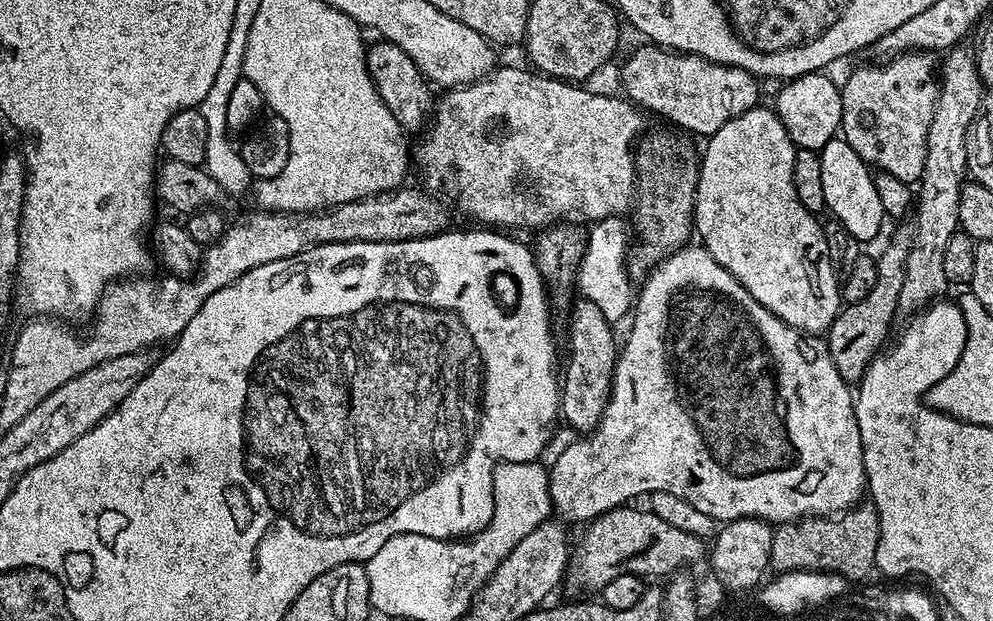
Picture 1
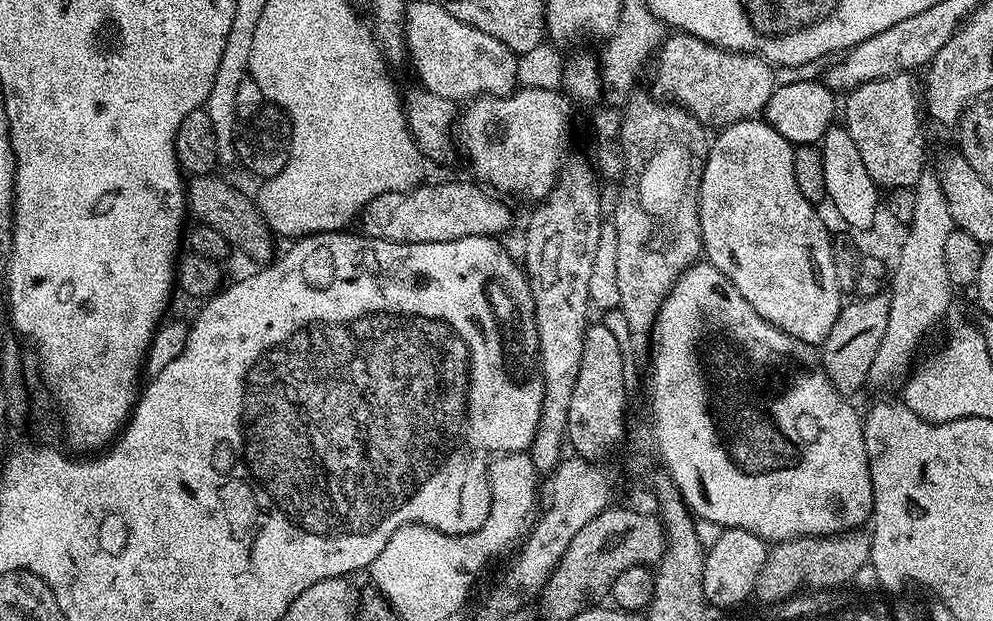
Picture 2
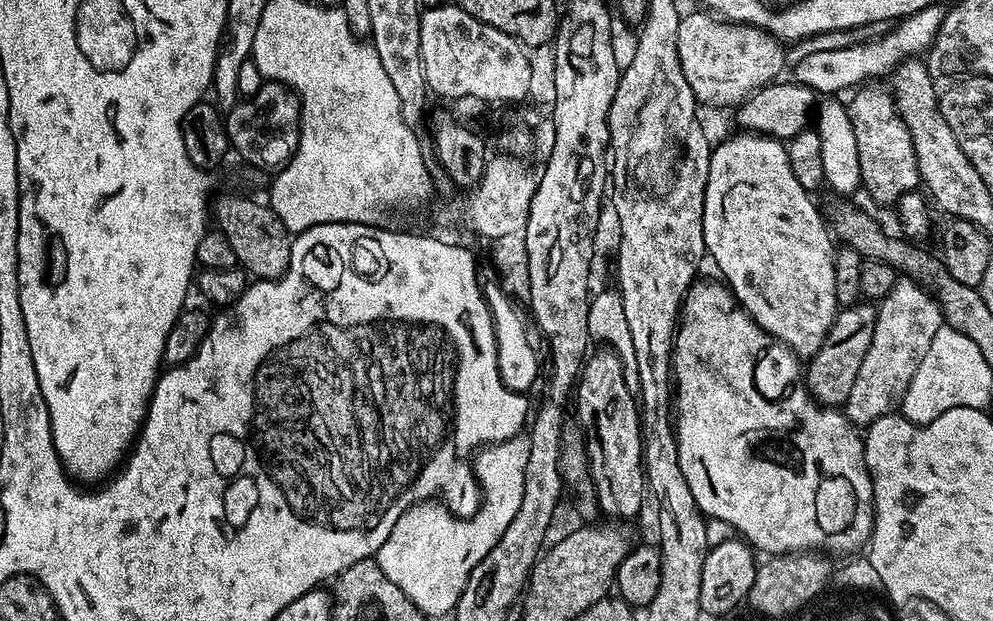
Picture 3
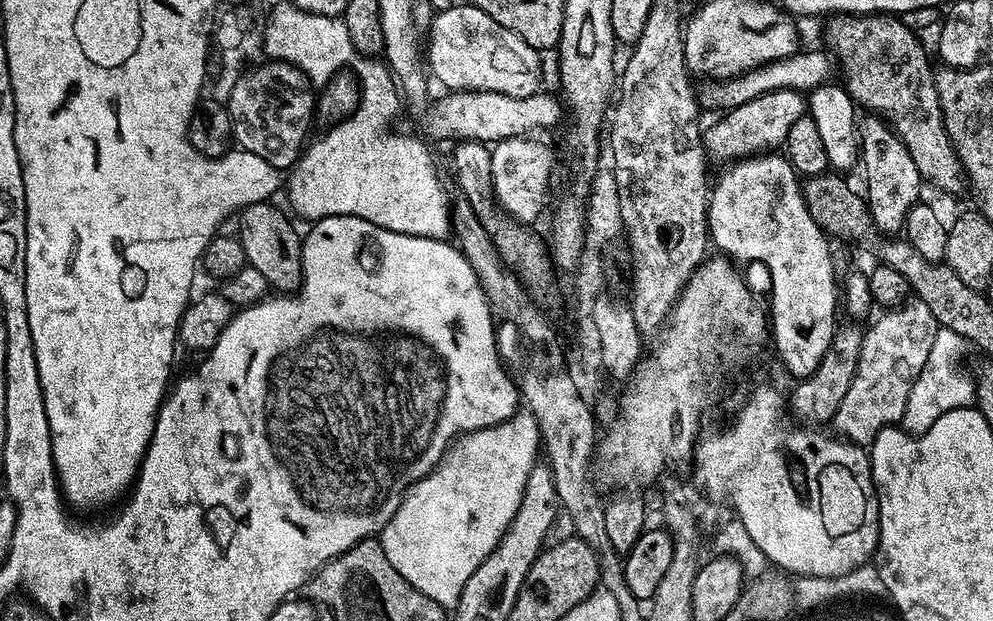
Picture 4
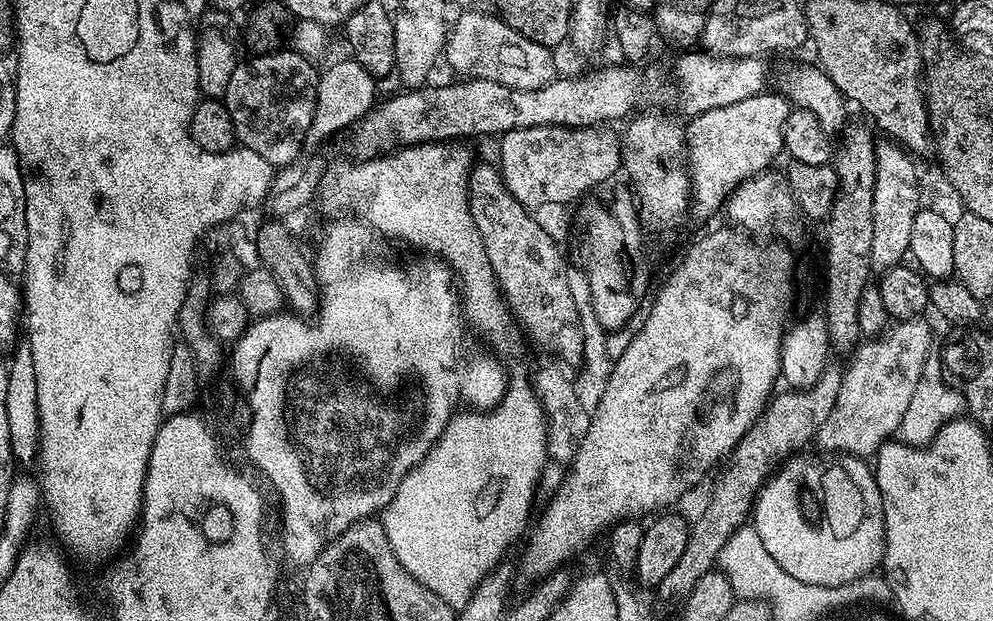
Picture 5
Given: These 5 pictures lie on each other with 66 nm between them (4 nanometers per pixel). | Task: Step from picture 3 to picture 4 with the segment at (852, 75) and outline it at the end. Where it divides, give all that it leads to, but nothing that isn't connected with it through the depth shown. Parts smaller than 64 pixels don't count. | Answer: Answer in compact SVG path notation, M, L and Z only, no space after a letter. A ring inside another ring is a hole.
M798 50L792 56L787 56L781 60L775 60L769 64L764 64L754 71L744 72L742 76L732 77L728 81L709 79L701 83L698 88L698 104L701 109L718 108L720 112L727 112L732 108L742 106L745 102L750 102L763 93L777 92L778 89L790 89L792 91L809 92L814 88L827 83L830 79L830 70L834 68L834 60L827 51L804 52Z

